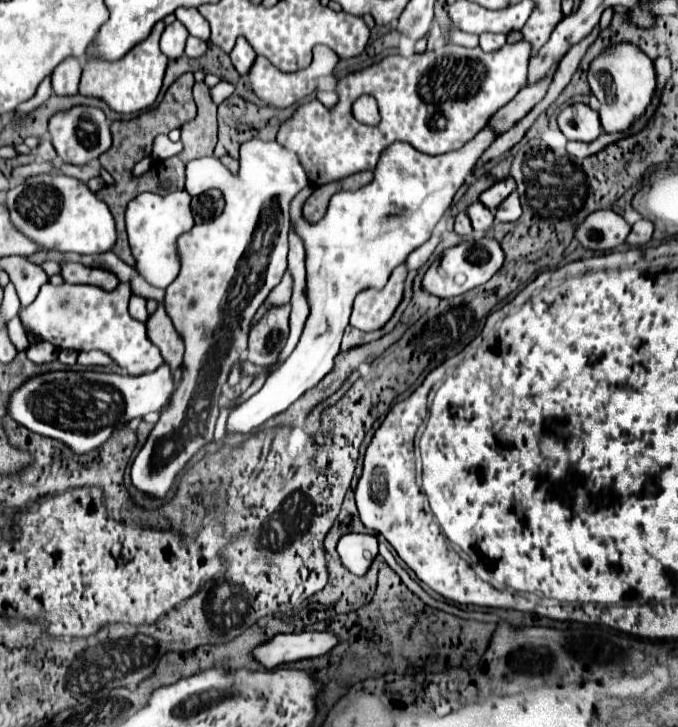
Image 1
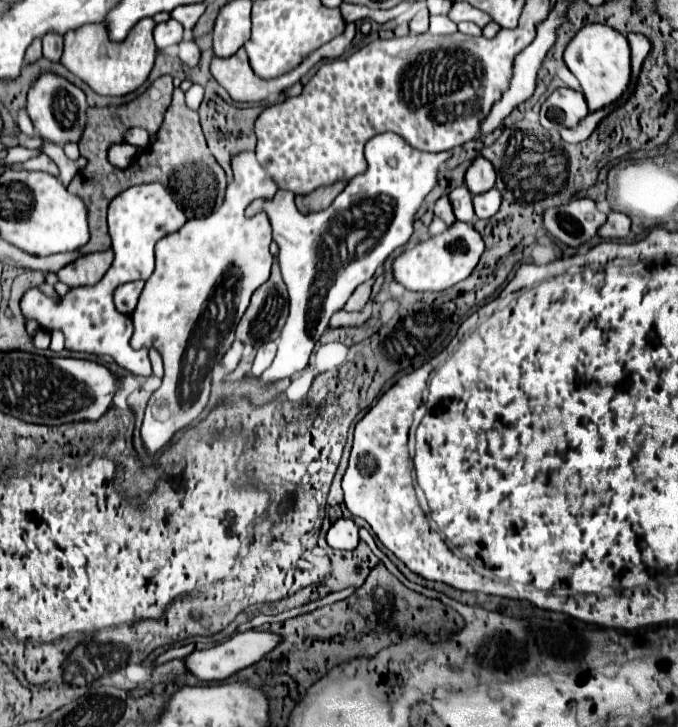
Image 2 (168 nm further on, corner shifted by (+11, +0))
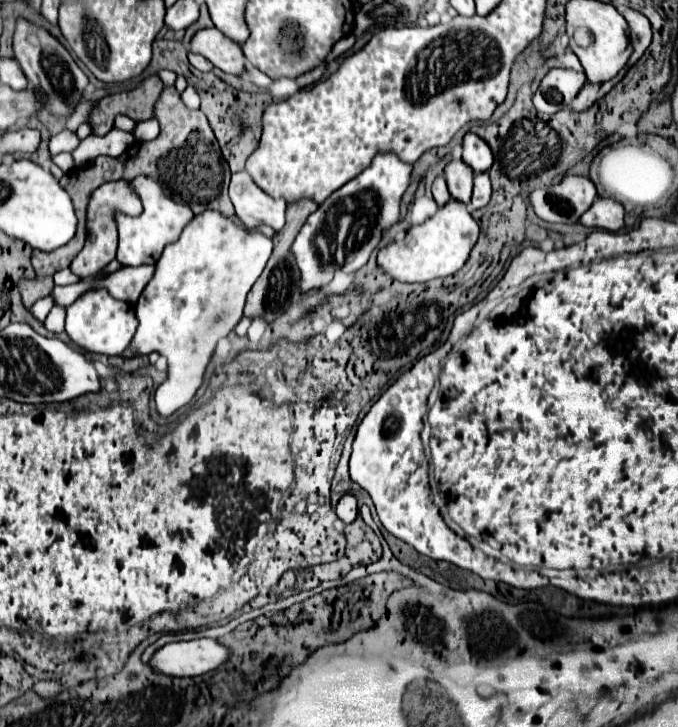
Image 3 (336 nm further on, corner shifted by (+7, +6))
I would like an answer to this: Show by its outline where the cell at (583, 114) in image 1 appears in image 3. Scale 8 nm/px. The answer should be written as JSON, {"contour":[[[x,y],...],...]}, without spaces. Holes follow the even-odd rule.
{"contour":[[[550,69],[540,81],[536,93],[532,95],[532,103],[540,113],[554,115],[562,107],[570,105],[580,87],[586,83],[586,75],[572,69]]]}

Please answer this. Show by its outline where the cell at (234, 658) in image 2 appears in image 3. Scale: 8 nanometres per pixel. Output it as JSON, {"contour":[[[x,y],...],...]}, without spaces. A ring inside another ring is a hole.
{"contour":[[[194,639],[166,643],[152,655],[148,665],[154,673],[170,677],[194,677],[216,669],[226,659],[228,649],[216,639]]]}

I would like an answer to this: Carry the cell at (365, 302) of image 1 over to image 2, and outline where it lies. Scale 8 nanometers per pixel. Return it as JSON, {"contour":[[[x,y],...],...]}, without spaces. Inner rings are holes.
{"contour":[[[374,279],[362,283],[362,285],[354,291],[354,295],[348,299],[348,303],[344,305],[344,311],[350,311],[350,313],[354,313],[354,311],[362,311],[364,305],[368,303],[368,299],[370,299],[372,285],[374,285]]]}

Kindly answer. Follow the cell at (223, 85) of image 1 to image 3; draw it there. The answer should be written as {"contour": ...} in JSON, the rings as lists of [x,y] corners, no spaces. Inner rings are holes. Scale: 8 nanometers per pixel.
{"contour":[[[186,87],[186,89],[184,89],[182,101],[184,101],[184,105],[190,107],[190,109],[198,109],[198,107],[200,107],[200,97],[198,97],[198,93],[196,93],[192,87]]]}

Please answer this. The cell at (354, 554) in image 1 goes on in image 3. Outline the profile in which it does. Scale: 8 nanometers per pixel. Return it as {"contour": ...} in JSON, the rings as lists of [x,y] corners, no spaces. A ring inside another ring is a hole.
{"contour":[[[346,493],[340,497],[338,505],[336,505],[336,515],[348,525],[356,519],[358,515],[358,507],[356,507],[356,497],[352,493]]]}

